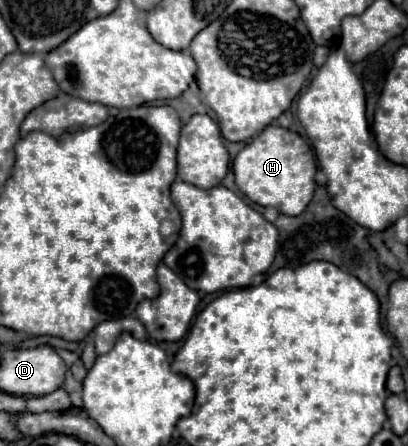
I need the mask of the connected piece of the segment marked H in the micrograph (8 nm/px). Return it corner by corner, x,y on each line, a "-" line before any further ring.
266,126
252,138
232,162
236,186
240,192
260,206
274,206
286,216
298,216
310,204
316,190
316,158
310,144
298,134
282,126

